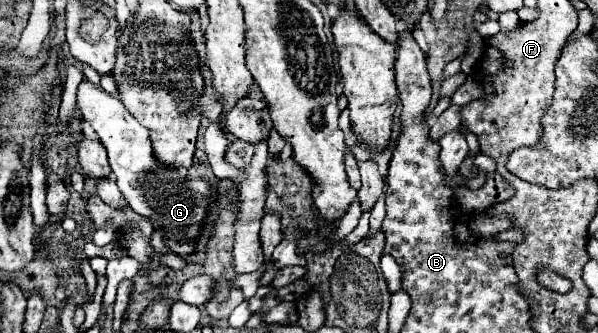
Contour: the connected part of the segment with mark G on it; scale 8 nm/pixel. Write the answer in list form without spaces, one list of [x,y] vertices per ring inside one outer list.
[[[82,80],[78,86],[78,110],[92,124],[100,142],[106,146],[116,184],[130,208],[154,220],[154,230],[164,236],[164,242],[172,252],[192,254],[194,238],[198,236],[198,230],[206,216],[210,184],[206,180],[200,180],[200,186],[180,184],[178,170],[164,168],[158,164],[158,160],[154,160],[146,128],[140,126],[138,120],[134,120],[124,108],[124,104],[116,96],[108,94],[102,86],[92,84],[90,80]]]

